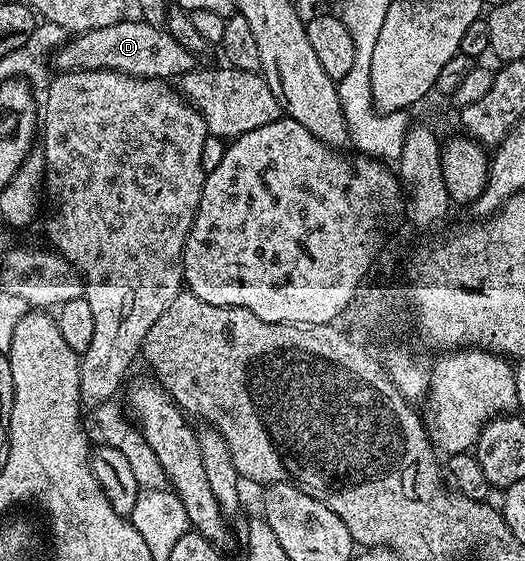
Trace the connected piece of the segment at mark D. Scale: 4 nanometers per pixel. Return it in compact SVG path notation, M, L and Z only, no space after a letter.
M123 18L112 26L100 26L100 30L77 33L57 50L52 64L59 73L80 70L112 70L145 80L169 81L188 74L196 66L196 58L165 28L148 26L141 18Z

